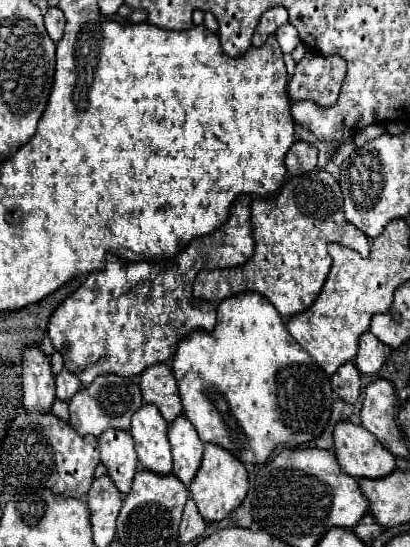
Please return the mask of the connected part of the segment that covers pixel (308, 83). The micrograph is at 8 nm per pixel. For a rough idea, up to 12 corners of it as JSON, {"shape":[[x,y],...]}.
{"shape":[[306,52],[288,84],[292,100],[332,106],[346,76],[342,56]]}

